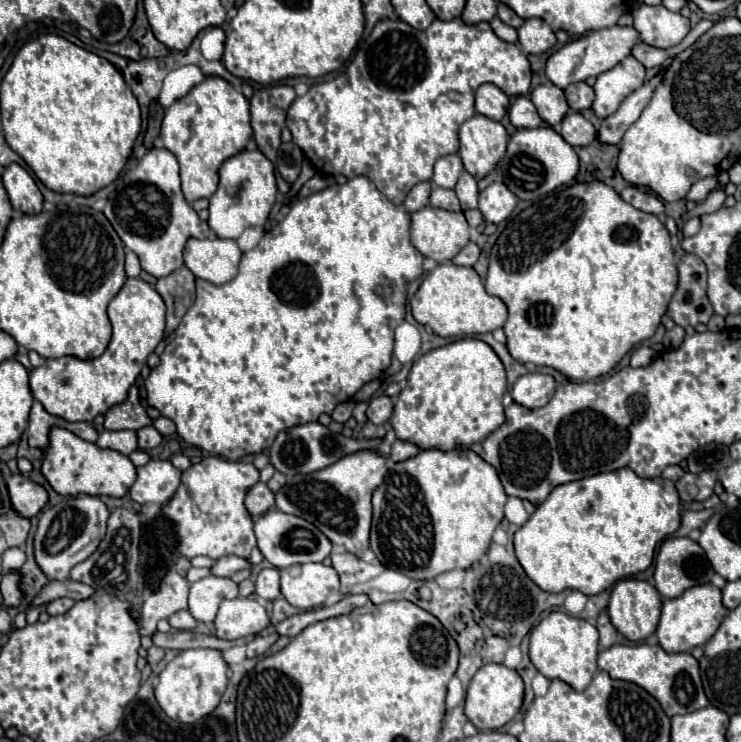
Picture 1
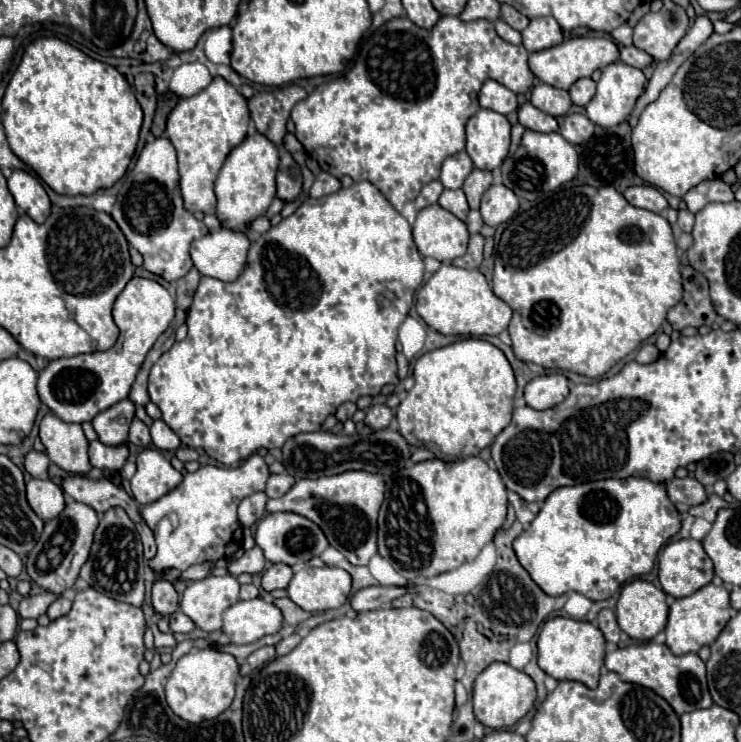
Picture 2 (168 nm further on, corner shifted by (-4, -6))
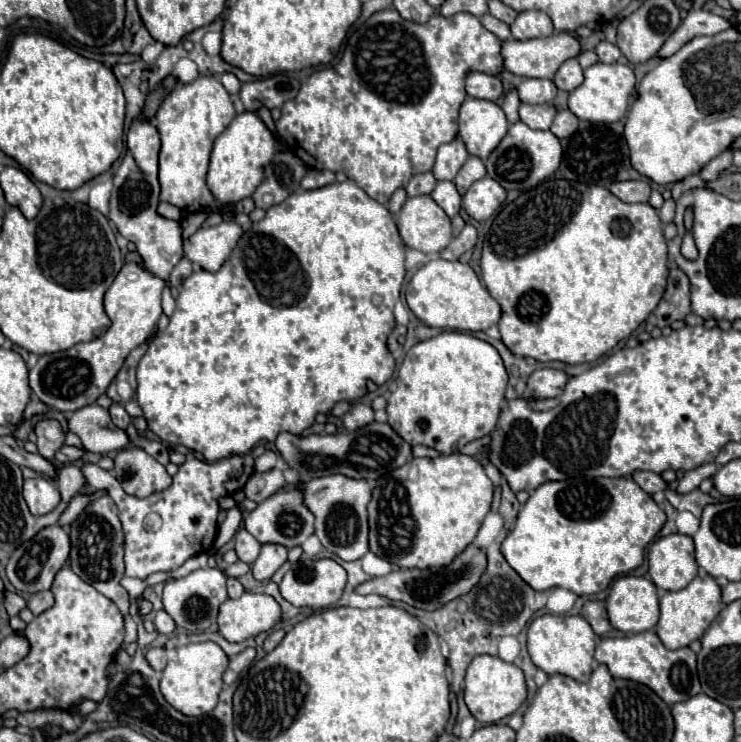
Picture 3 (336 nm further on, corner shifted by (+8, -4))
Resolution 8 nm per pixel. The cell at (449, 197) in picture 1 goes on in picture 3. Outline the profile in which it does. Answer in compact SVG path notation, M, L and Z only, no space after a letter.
M440 181L430 193L430 197L444 209L448 217L454 217L460 211L460 195L452 181Z

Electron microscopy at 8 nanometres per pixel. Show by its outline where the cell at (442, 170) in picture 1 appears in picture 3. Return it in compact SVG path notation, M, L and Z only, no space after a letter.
M454 139L454 141L442 145L438 149L436 163L432 169L436 181L452 181L466 159L468 159L468 151L460 139Z

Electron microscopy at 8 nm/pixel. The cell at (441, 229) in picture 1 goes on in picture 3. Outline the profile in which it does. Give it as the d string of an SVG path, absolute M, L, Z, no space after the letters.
M430 195L412 197L404 203L398 217L402 241L422 253L440 253L450 245L450 217L432 201Z

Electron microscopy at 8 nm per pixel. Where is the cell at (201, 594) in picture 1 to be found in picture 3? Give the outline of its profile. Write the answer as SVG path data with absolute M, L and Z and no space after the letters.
M198 569L192 571L190 575L182 577L182 579L172 579L164 585L164 611L176 621L178 627L196 633L196 631L206 631L216 615L218 615L218 607L228 599L226 593L226 575L220 569Z

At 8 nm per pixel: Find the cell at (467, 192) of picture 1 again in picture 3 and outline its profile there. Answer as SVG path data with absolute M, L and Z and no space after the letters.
M470 157L470 159L462 165L462 169L458 171L458 175L456 175L456 179L454 179L458 193L464 195L464 193L468 191L468 187L470 187L474 181L482 179L484 175L486 175L484 163L482 163L478 157Z

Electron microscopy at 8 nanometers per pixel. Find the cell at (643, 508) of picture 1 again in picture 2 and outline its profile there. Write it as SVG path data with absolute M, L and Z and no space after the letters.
M602 479L572 487L558 487L548 495L530 527L514 539L514 553L520 565L530 573L534 583L546 595L562 595L576 591L592 601L612 597L626 581L648 573L658 557L658 551L672 535L680 531L680 513L666 495L662 483L648 479Z

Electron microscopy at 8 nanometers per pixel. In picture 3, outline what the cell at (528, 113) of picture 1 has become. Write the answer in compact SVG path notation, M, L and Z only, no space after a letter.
M552 103L544 105L520 105L518 109L520 119L530 127L530 129L550 129L552 119L556 115L556 109Z

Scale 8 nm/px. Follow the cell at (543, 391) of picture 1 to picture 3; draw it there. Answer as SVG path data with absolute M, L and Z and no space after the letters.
M538 369L528 377L528 389L532 391L532 399L552 399L558 397L568 381L568 375L560 369Z

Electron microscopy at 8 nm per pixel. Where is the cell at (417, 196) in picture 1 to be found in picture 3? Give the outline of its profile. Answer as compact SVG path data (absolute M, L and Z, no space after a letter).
M428 171L428 173L420 173L420 175L412 177L412 181L406 185L406 193L408 193L408 197L428 195L428 193L432 193L434 187L436 187L436 179L434 179L434 175Z

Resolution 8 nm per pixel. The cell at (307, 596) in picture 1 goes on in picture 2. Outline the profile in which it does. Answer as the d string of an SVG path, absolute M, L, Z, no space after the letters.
M304 567L288 583L288 597L304 611L336 609L348 601L352 577L340 567Z

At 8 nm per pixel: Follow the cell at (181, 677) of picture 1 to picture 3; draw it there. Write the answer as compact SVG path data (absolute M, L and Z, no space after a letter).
M212 641L190 643L180 647L176 653L178 653L176 659L168 661L168 665L162 671L160 691L164 699L184 715L198 717L212 711L218 703L218 695L222 691L222 675L228 667L226 653Z

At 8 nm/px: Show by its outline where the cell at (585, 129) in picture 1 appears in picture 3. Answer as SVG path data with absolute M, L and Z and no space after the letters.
M558 111L556 117L554 117L554 121L552 121L552 127L550 127L550 131L558 139L570 137L576 129L578 129L578 117L572 111Z

